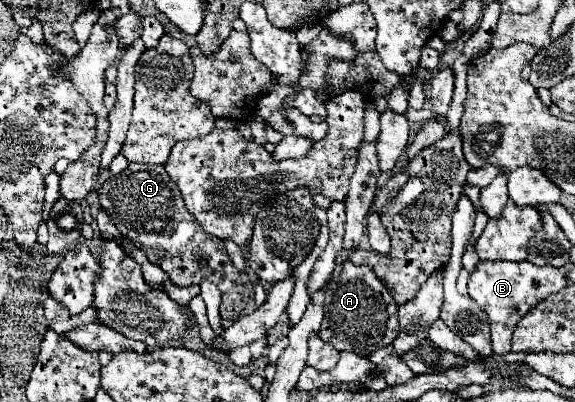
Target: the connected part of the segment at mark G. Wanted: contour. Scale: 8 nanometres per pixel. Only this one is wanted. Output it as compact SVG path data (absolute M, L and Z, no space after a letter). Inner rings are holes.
M129 163L129 167L109 177L99 189L99 205L109 213L115 227L131 239L145 257L167 271L177 287L201 285L205 279L221 291L221 319L235 321L247 307L253 283L245 271L237 271L231 263L221 239L215 239L199 227L199 221L187 211L177 185L171 181L163 165Z

